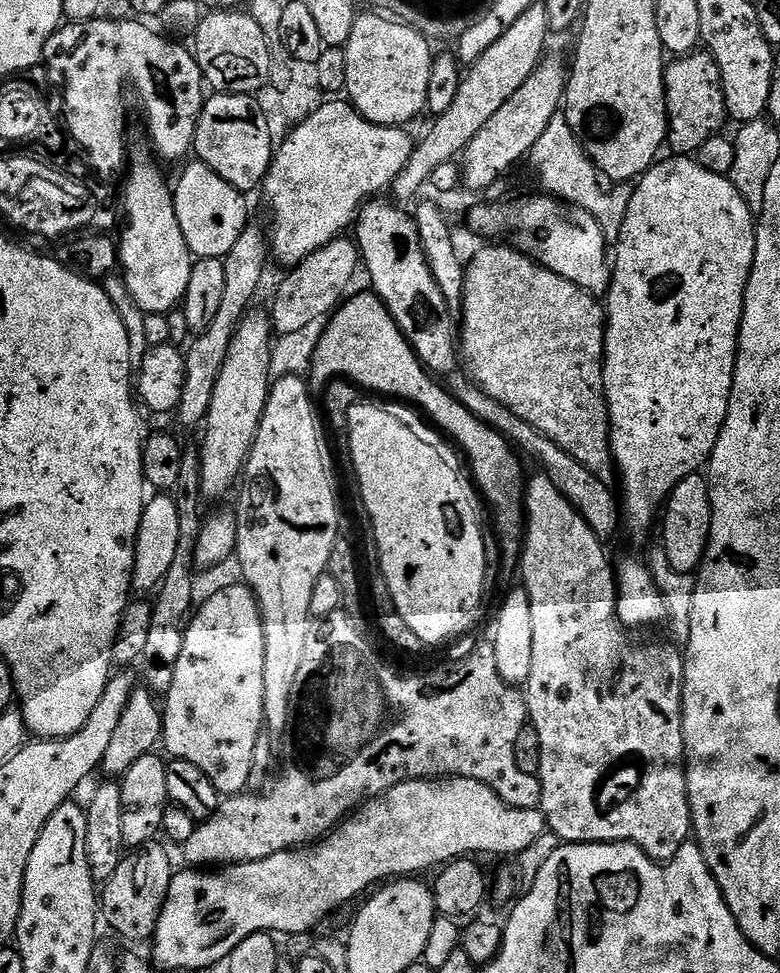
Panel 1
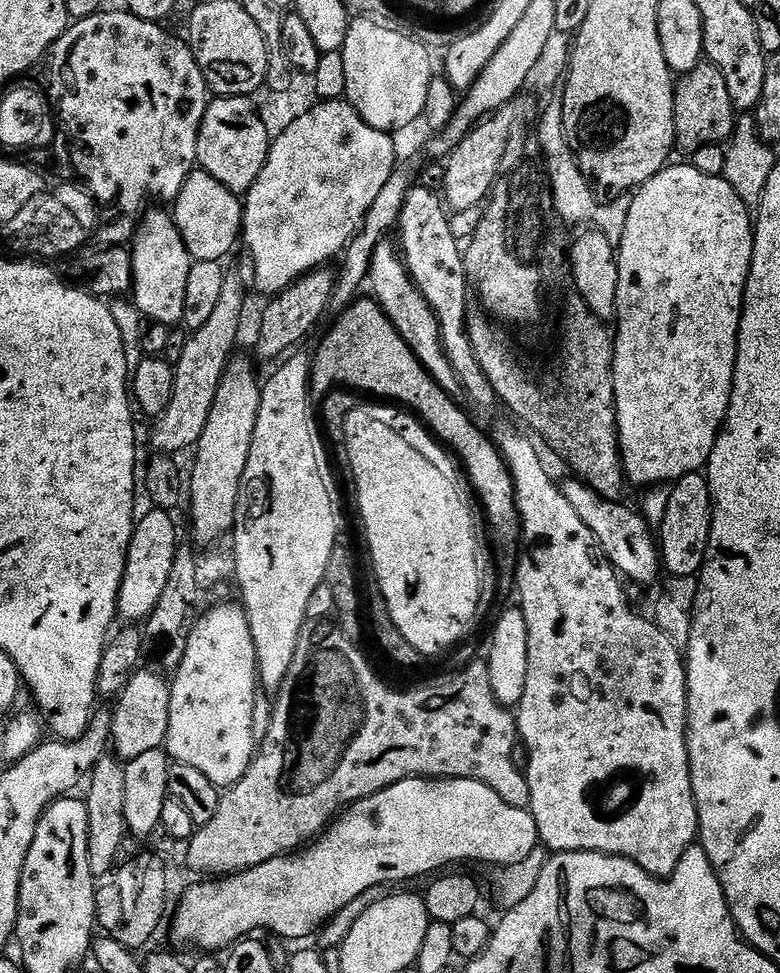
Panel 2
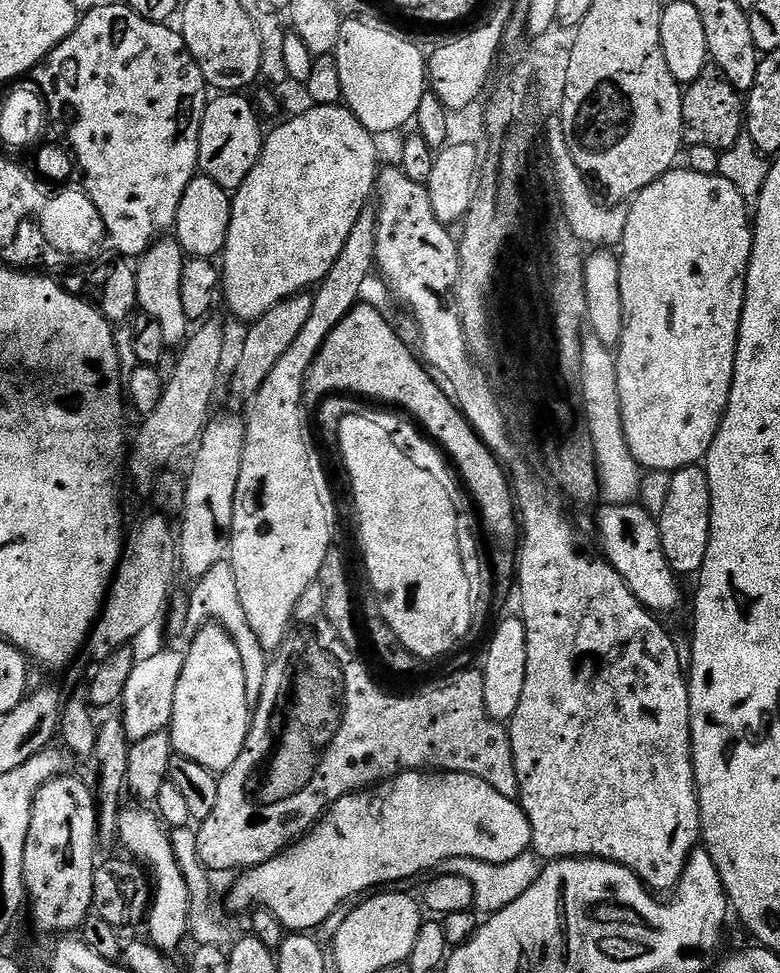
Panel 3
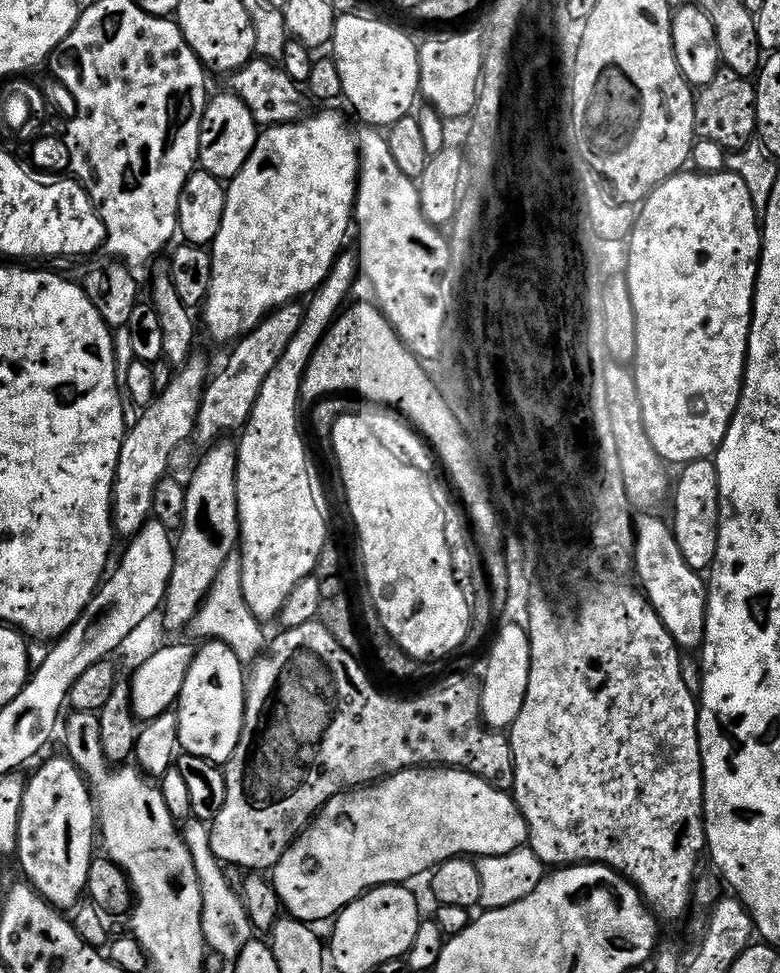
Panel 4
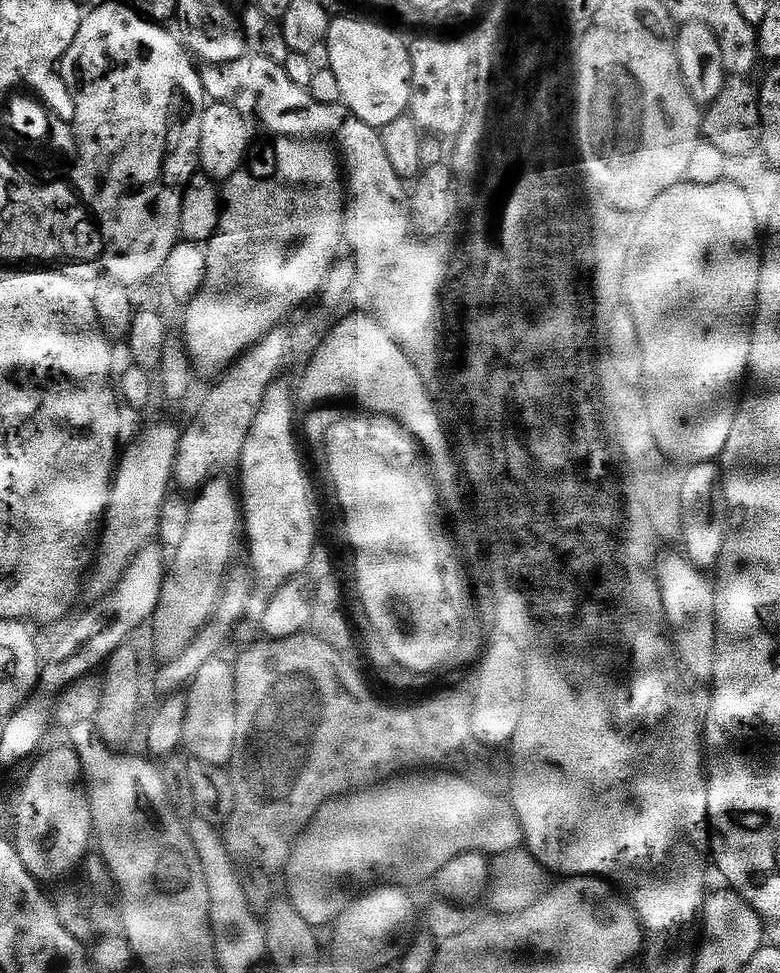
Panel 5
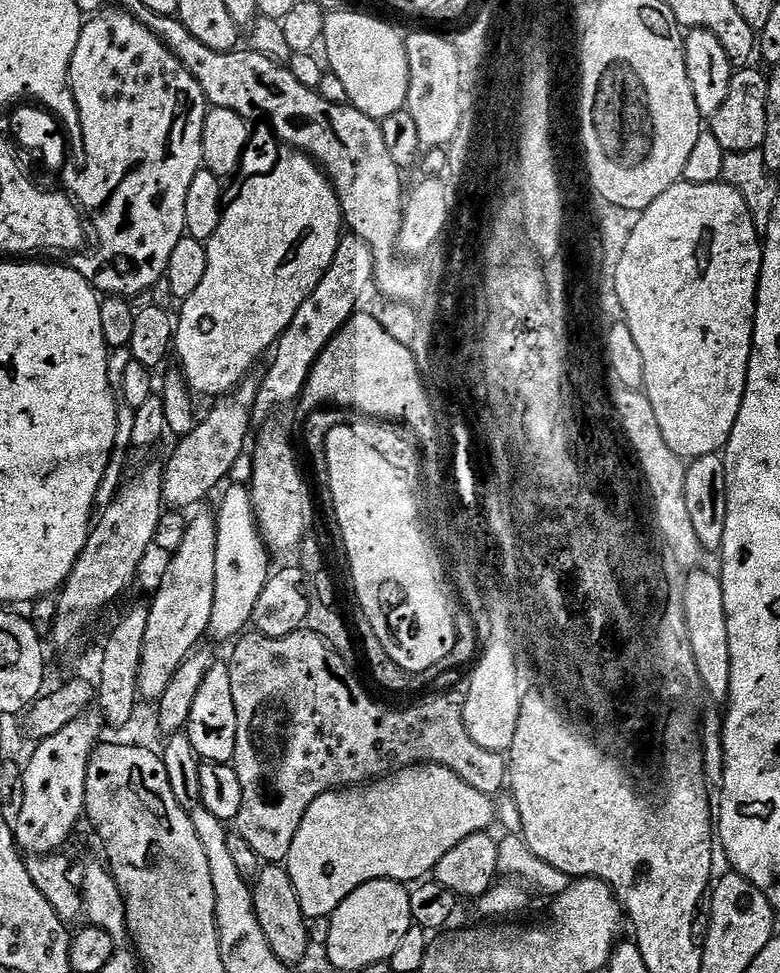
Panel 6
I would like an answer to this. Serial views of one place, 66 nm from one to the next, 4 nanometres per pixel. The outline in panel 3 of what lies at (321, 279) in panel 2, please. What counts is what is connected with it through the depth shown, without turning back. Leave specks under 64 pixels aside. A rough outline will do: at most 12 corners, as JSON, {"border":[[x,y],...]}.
{"border":[[313,297],[279,300],[244,336],[232,392],[255,397],[310,318]]}

